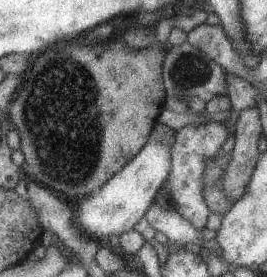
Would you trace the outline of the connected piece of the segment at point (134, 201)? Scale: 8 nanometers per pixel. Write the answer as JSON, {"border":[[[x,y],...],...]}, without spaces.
{"border":[[[150,138],[147,143],[114,176],[111,176],[91,196],[82,200],[73,212],[74,222],[81,231],[102,244],[110,234],[121,235],[143,218],[146,209],[167,180],[171,167],[171,146]]]}

